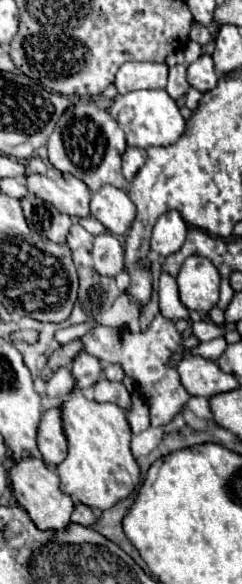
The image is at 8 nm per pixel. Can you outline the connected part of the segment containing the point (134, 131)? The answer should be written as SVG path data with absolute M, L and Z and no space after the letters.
M148 89L148 91L132 91L126 95L118 95L114 103L108 107L108 111L124 129L128 145L140 149L152 145L172 145L182 137L186 129L186 121L180 115L176 101L166 93L166 89Z

